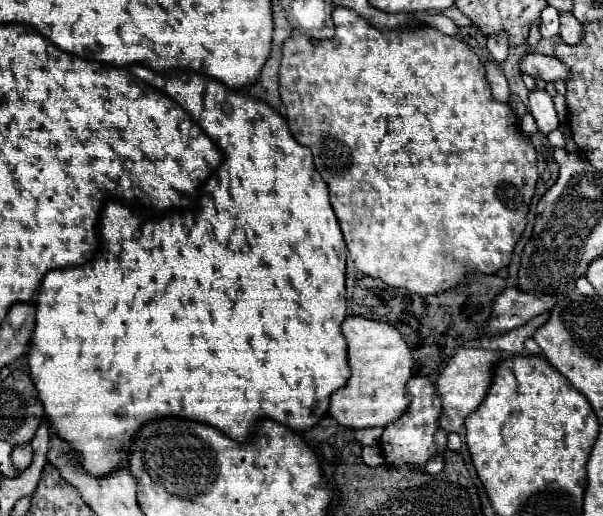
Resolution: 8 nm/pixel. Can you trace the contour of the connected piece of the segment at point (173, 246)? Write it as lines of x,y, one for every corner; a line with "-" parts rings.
133,64
129,68
129,72
137,78
141,78
143,82
149,82
153,84
157,90
165,90
165,94
169,94
171,98
175,98
175,102
179,106
183,106
189,116
199,124
199,128
217,144
217,148
223,152
223,160
221,160
221,166
201,184
199,188
199,198
197,198
197,206
195,208
175,208
175,210
165,210
163,214
157,212
155,208
151,206
139,206
139,204
125,204
121,198
111,198
103,204
101,208
101,218
99,218
99,232
101,232
101,248
97,250
99,256
95,256
91,262
83,264
83,266
71,266
71,268
57,268
57,270
49,270
49,274
45,274
43,282
41,282
41,292
37,296
37,322
35,322
35,330
33,330
33,336
31,336
31,350
29,350
29,368
31,368
31,378
33,378
33,384
37,386
37,392
41,394
41,402
45,406
45,416
51,424
51,428
65,440
71,442
71,446
83,454
83,464
85,464
85,470
89,468
91,474
103,474
103,472
109,472
109,470
115,470
115,468
123,468
127,466
127,454
129,454
129,438
133,436
133,430
137,430
137,426
141,422
145,422
145,418
157,418
157,414
177,414
177,416
183,416
183,418
193,418
193,420
201,420
201,422
207,422
219,430
223,430
223,434
227,434
229,438
233,440
245,440
249,438
249,434
253,432
253,426
255,426
255,420
261,420
261,418
273,418
285,426
289,426
291,430
307,430
311,428
313,424
317,424
325,412
327,412
327,406
329,406
329,396
339,390
341,386
345,386
347,378
349,378
349,366
347,366
347,344
345,344
345,338
341,334
341,322
345,320
347,316
347,302
345,302
345,258
347,258
347,246
345,246
345,240
343,240
343,232
339,228
339,220
333,212
333,206
331,206
331,200
329,200
329,186
323,182
321,174
315,170
315,164
313,164
313,156
311,156
311,150
305,148
303,144
297,144
291,130
289,130
289,124
287,120
273,108
269,106
265,100
259,100
259,98
253,98
253,96
247,96
239,90
231,90
229,86
221,84
219,80
215,78
209,78
209,76
203,76
203,74
197,74
193,70
167,70
167,72
155,72
151,70
149,66
145,64

